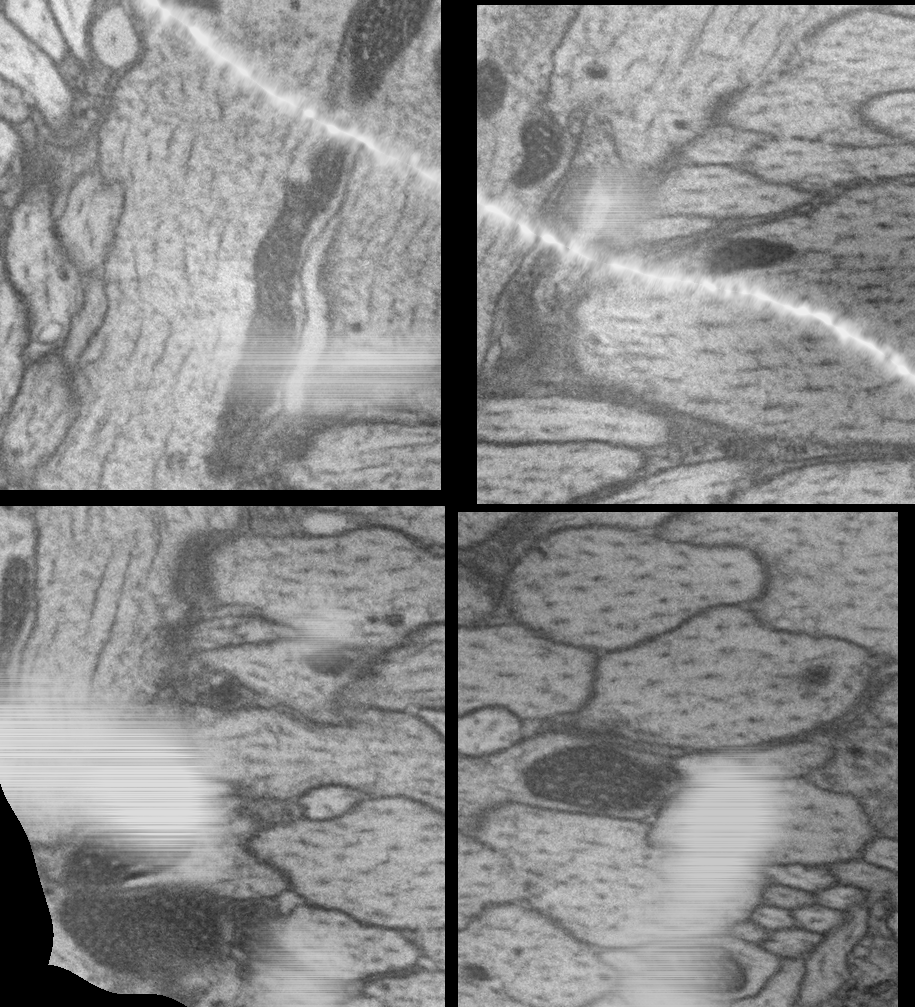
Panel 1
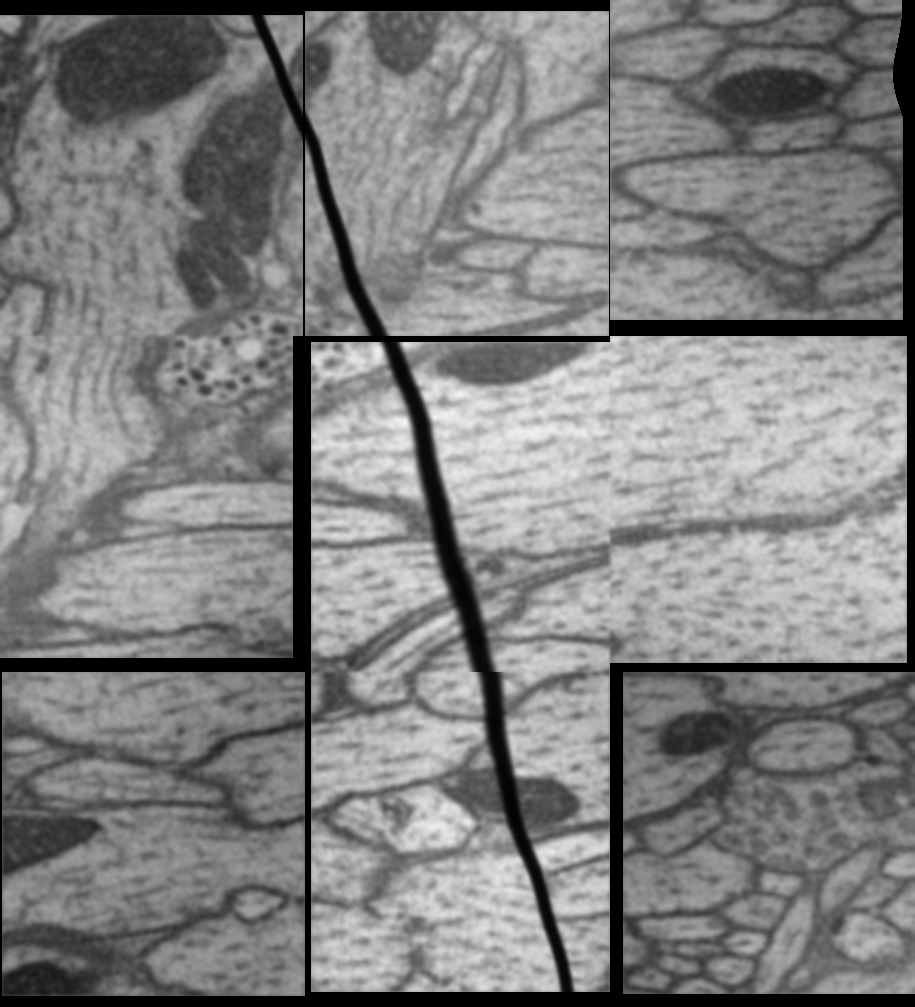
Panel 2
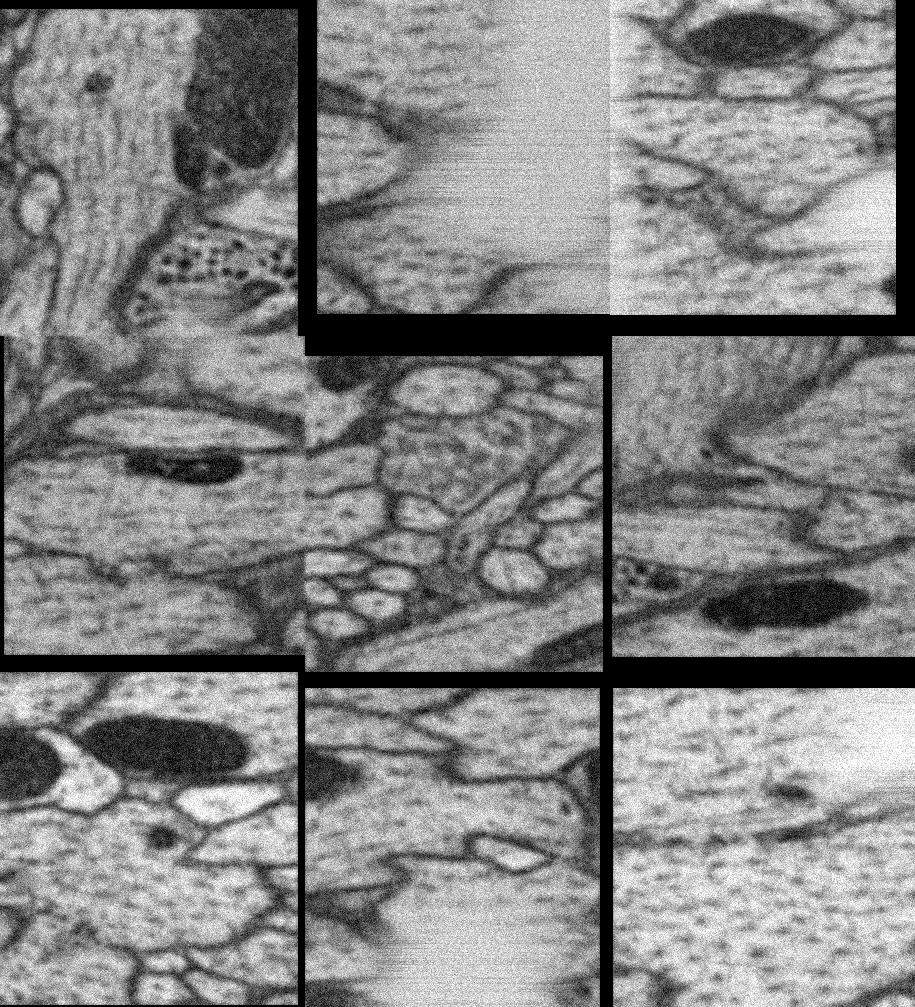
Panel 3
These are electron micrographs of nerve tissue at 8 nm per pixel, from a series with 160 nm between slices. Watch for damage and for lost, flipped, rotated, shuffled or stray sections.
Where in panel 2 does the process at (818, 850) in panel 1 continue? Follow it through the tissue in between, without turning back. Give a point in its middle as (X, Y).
(702, 878)

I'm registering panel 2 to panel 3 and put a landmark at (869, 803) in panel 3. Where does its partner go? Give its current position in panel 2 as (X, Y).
(844, 493)

